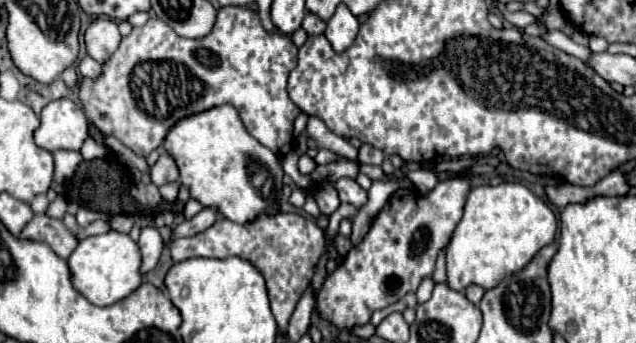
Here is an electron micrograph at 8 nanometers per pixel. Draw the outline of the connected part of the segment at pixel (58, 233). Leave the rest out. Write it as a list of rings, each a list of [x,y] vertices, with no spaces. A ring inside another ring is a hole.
[[[35,214],[33,220],[23,228],[19,238],[31,238],[31,240],[45,242],[53,248],[53,252],[59,258],[65,258],[65,260],[71,256],[71,252],[79,244],[75,234],[71,234],[71,230],[63,224],[63,220],[55,220],[45,214],[41,214],[41,216]]]

